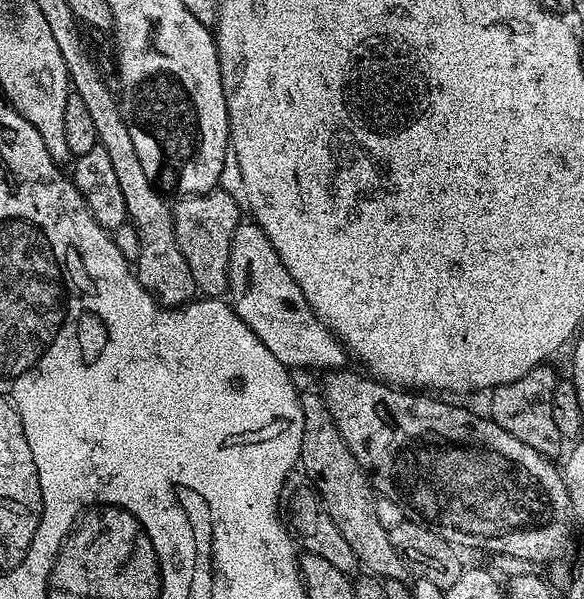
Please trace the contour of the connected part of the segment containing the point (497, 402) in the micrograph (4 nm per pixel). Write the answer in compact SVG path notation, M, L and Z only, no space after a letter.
M547 363L538 365L534 370L522 374L509 384L503 384L497 388L491 389L492 412L490 418L502 430L514 434L518 442L526 442L526 446L534 446L543 456L556 458L561 455L560 443L562 437L554 422L554 406L552 405L552 395L558 383L558 375Z

